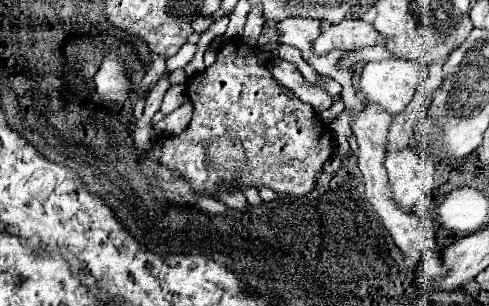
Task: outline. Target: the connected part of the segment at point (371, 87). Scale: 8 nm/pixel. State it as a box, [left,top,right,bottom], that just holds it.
[358,58,428,116]

